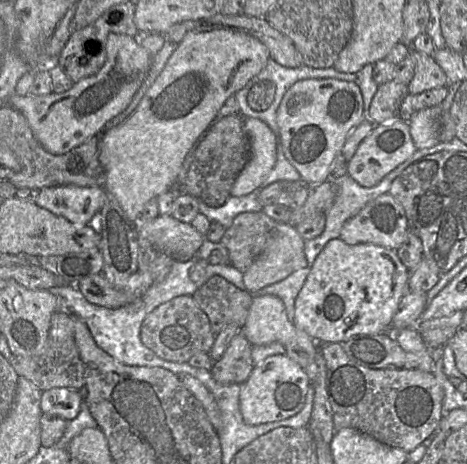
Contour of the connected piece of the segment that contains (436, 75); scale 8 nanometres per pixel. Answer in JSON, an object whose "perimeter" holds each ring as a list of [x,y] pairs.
{"perimeter":[[[411,50],[408,54],[414,61],[415,74],[409,82],[408,93],[419,94],[427,90],[447,86],[448,80],[432,56]]]}

